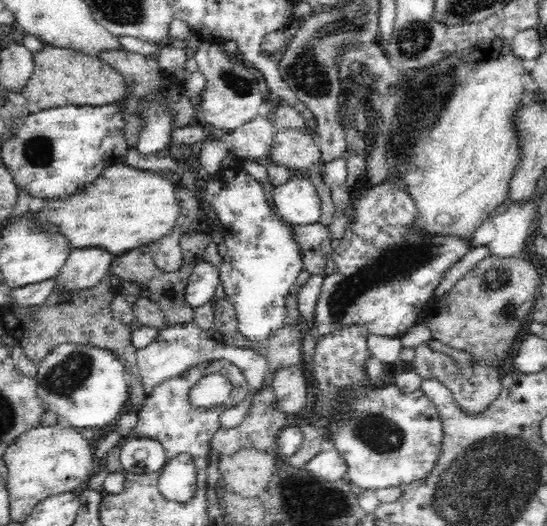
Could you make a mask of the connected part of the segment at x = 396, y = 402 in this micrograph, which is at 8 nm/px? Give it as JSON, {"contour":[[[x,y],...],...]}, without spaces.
{"contour":[[[393,383],[365,388],[365,393],[347,399],[329,423],[329,441],[346,461],[351,483],[364,493],[427,477],[442,453],[445,435],[435,402],[421,389],[407,391]]]}

